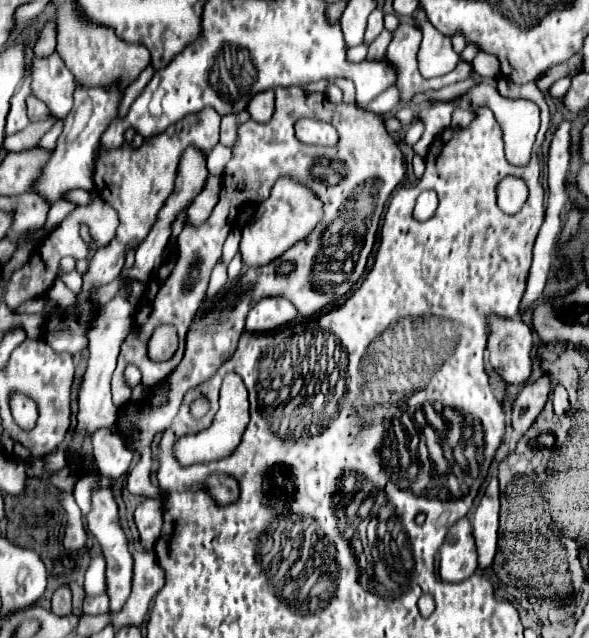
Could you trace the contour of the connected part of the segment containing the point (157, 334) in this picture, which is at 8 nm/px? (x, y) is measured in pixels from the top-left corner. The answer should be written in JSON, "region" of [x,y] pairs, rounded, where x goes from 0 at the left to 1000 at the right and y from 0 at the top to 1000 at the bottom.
{"region":[[[272,511],[261,517],[261,527],[255,530],[255,539],[251,539],[255,561],[268,567],[285,564],[295,555],[299,542],[302,542],[299,517],[292,511]]]}

